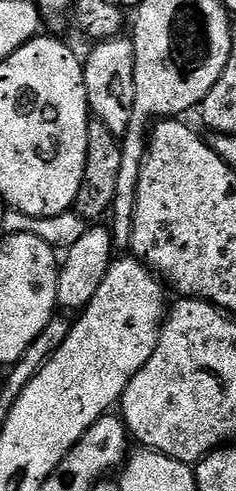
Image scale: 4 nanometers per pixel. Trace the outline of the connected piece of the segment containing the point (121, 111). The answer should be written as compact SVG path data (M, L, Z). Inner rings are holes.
M125 35L114 40L95 43L90 57L84 60L84 86L88 94L93 119L104 122L112 134L121 138L128 130L132 117L133 103L136 102L136 58L133 39Z

